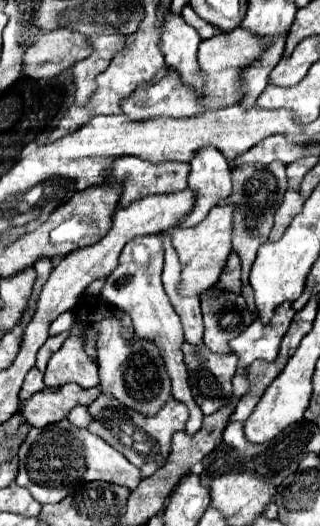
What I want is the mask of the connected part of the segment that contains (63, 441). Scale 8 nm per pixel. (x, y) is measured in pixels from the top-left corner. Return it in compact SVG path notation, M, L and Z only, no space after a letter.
M67 419L51 423L43 429L31 429L19 449L19 475L17 483L33 495L39 503L59 503L69 495L73 485L81 481L107 481L113 485L121 485L127 489L135 489L139 485L139 469L131 465L123 453L107 445L101 437L95 437L87 429L79 429L71 425Z

